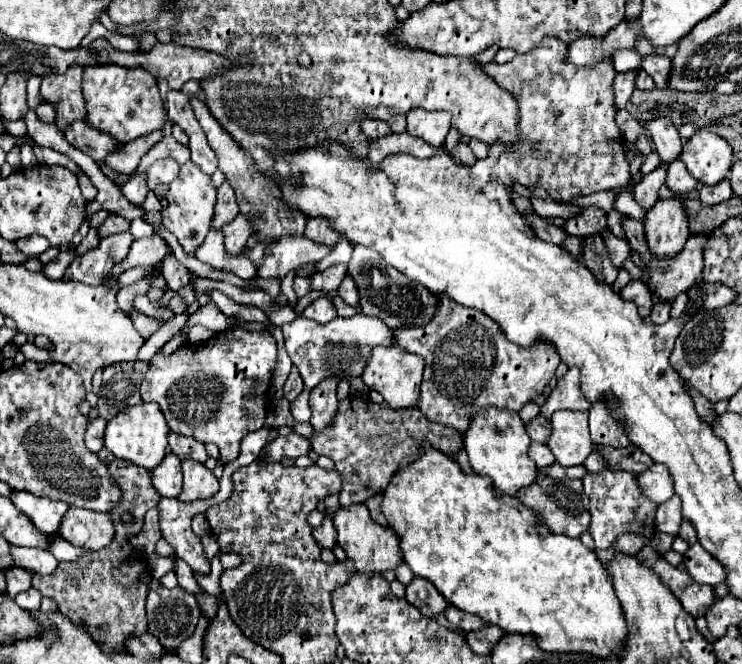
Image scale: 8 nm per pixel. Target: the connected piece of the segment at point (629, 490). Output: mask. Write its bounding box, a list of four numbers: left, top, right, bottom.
[584,470,656,548]

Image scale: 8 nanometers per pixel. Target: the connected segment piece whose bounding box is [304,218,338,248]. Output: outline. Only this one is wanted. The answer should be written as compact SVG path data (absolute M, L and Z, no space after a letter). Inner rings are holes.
M310 218L306 224L306 236L316 242L316 244L324 244L328 248L336 246L338 242L338 234L332 234L332 230L328 230L328 226L324 226L324 222L318 222L320 218Z

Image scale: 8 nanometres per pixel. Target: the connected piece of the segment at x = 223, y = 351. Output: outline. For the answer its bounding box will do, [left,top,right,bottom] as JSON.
[140,326,276,464]

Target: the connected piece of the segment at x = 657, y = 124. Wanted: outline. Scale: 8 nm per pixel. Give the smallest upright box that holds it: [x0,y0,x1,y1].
[646,118,682,164]

